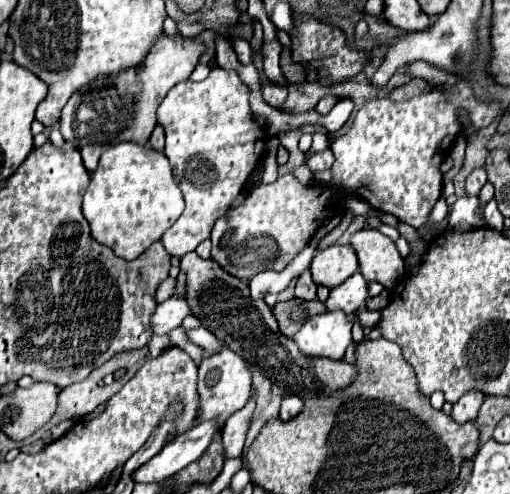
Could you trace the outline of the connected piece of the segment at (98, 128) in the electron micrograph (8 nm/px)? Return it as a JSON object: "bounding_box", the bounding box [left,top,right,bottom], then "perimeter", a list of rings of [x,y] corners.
{"bounding_box":[59,33,207,171],"perimeter":[[[163,33],[159,41],[151,47],[151,55],[143,59],[143,65],[123,69],[119,75],[99,77],[85,89],[79,89],[71,95],[67,105],[61,111],[59,129],[65,141],[73,143],[81,155],[87,171],[95,171],[97,161],[105,149],[119,141],[131,141],[145,145],[151,137],[151,131],[157,125],[157,107],[169,89],[189,79],[201,55],[207,51],[207,45],[199,37],[169,37]]]}

